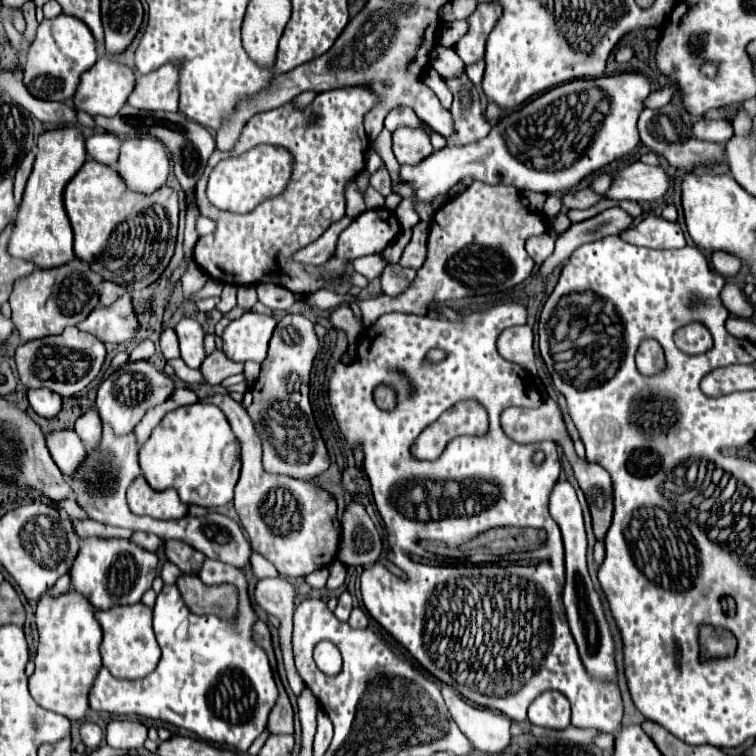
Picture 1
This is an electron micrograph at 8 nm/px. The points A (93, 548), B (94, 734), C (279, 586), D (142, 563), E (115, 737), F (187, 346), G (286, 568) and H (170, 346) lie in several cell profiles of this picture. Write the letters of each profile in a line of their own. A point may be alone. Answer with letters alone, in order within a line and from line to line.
A D
B
C
E
F
G
H

